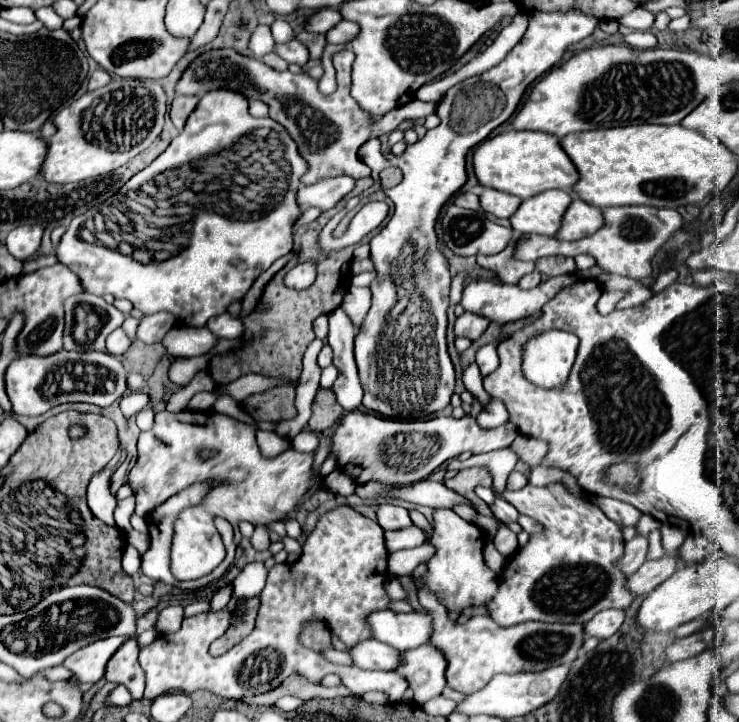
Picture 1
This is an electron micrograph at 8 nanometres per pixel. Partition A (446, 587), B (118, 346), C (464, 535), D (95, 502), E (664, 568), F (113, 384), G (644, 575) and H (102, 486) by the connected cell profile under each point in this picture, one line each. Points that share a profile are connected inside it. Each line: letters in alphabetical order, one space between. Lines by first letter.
A C
B
D H
E G
F

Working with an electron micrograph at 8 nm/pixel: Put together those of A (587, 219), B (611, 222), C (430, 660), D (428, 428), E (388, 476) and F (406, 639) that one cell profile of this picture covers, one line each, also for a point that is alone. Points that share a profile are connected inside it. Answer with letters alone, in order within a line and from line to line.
A
B
C
D E
F

